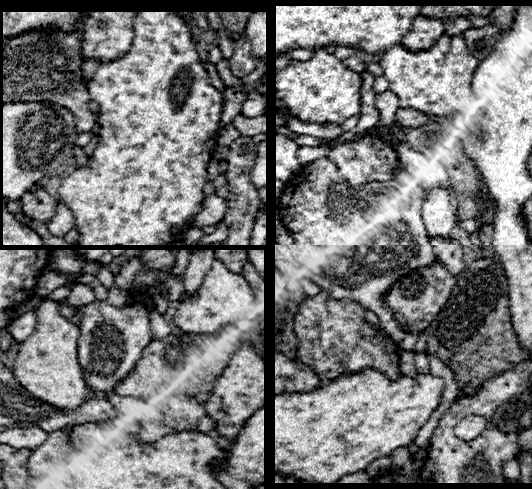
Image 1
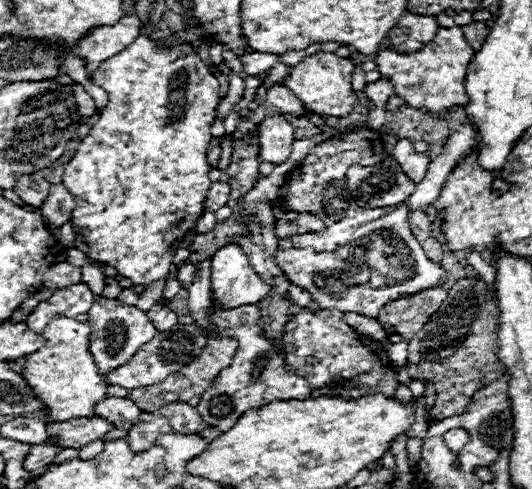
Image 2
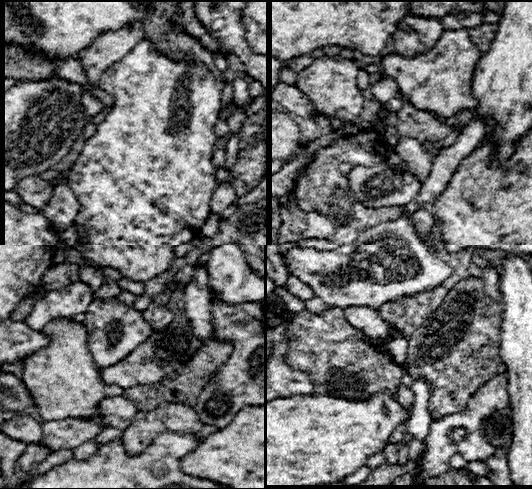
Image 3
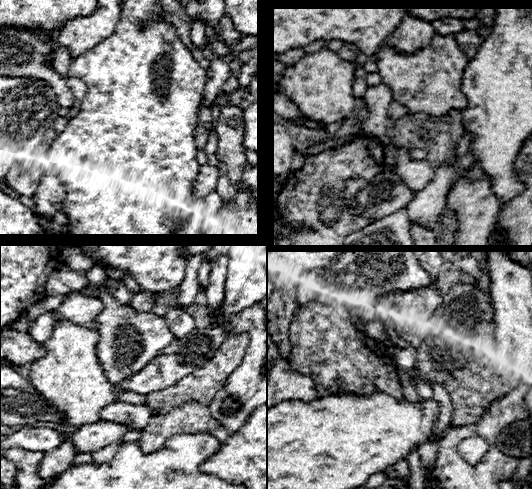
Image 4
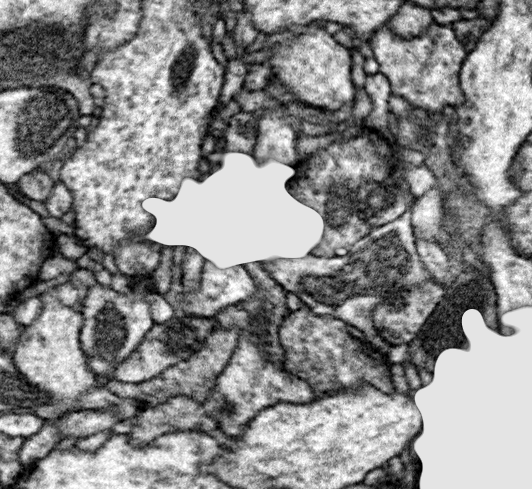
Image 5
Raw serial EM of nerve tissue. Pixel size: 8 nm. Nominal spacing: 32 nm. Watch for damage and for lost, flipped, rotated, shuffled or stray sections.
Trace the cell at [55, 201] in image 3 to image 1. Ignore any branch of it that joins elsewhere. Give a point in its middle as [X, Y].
[64, 221]

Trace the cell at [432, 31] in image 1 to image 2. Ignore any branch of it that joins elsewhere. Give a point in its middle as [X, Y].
[412, 32]

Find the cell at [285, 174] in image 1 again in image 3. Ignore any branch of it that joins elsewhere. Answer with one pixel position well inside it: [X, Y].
[283, 134]

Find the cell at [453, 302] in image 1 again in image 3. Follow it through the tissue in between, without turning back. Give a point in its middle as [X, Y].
[457, 351]

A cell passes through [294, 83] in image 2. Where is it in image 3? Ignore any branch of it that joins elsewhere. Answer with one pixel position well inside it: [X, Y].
[332, 82]

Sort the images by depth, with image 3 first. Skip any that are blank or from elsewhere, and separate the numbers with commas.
3, 2, 4, 5, 1

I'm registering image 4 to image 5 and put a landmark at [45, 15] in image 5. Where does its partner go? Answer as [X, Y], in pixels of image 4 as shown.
[22, 7]

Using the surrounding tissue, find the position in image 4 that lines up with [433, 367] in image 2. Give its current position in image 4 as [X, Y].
[444, 378]

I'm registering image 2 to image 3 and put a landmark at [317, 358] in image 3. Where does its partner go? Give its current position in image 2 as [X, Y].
[316, 362]

